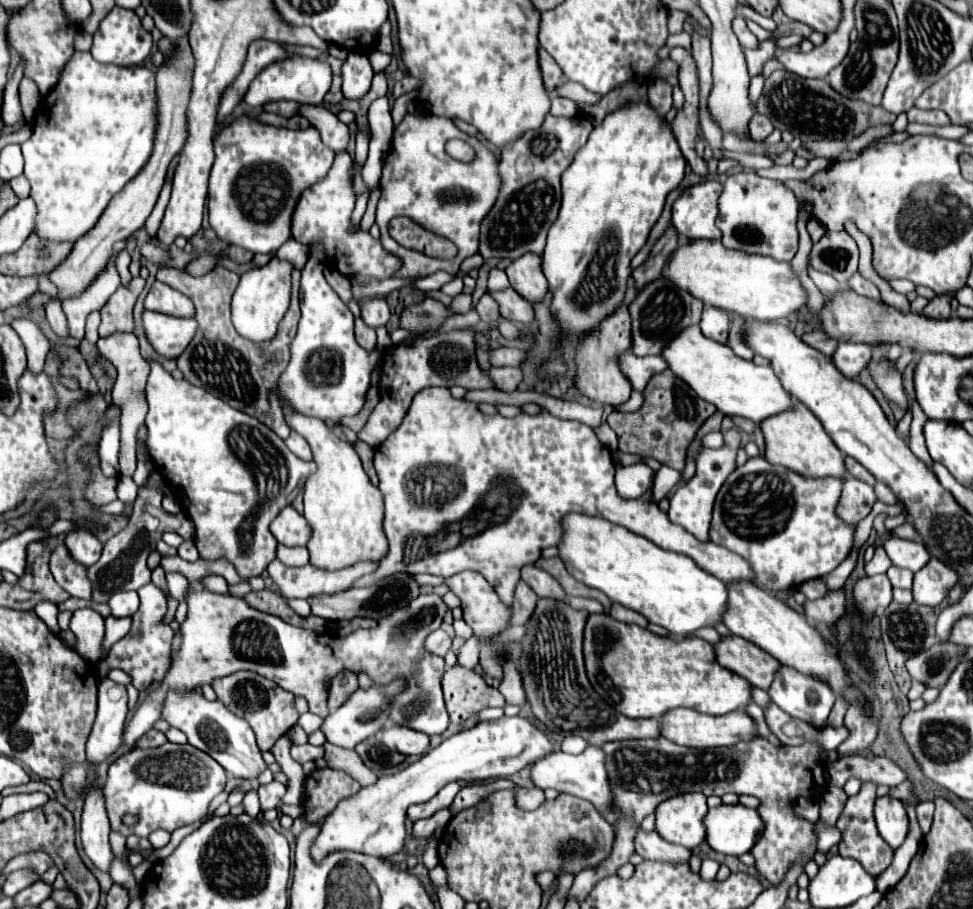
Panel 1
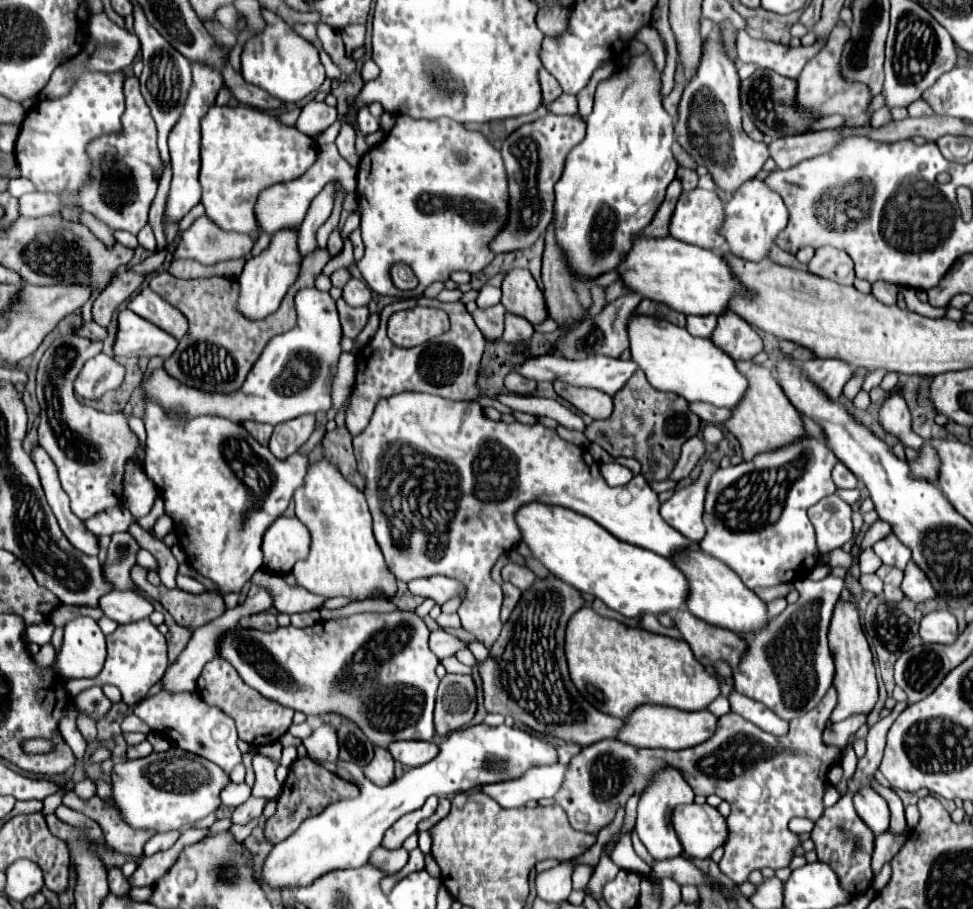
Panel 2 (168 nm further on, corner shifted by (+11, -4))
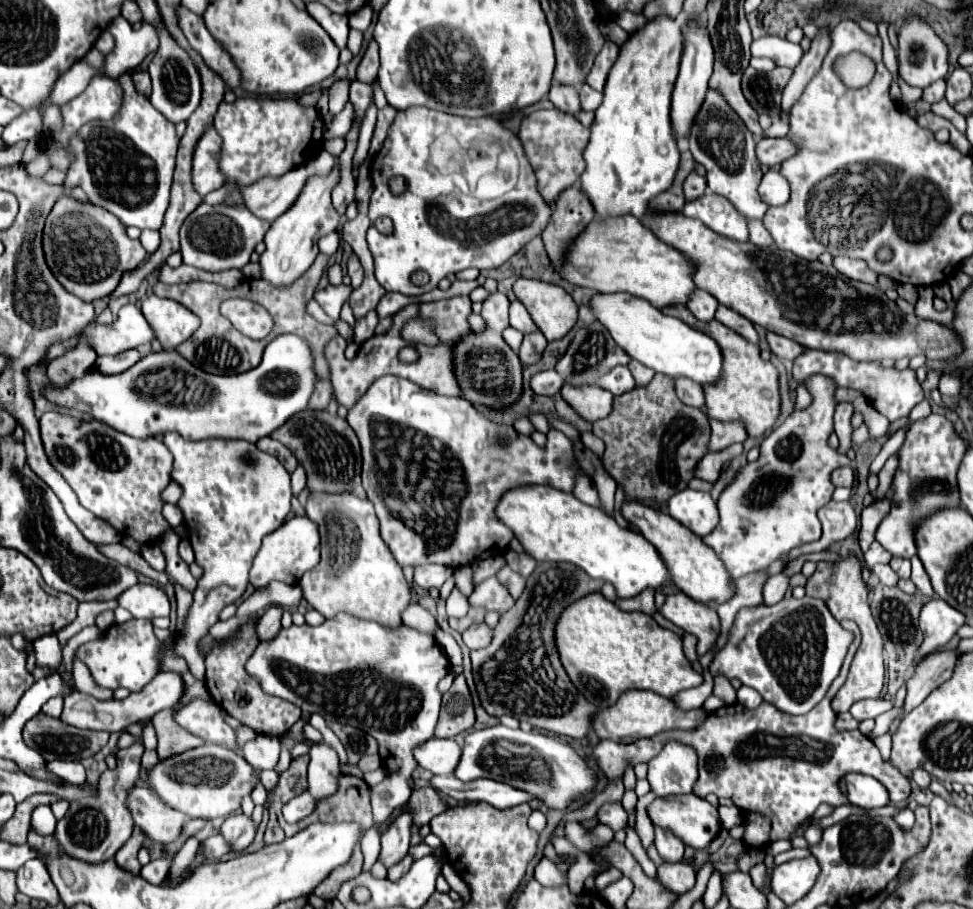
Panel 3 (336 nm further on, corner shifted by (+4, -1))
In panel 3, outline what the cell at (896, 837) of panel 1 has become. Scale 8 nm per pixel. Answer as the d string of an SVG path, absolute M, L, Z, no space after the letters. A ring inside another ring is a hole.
M850 773L844 777L846 785L846 797L852 805L858 805L860 809L880 809L890 803L888 791L882 783L878 783L874 777Z

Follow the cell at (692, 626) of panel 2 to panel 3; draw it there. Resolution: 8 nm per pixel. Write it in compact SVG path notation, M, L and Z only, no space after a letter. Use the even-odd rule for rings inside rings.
M674 593L666 597L660 613L670 619L676 627L692 633L698 639L698 653L704 655L710 651L720 635L720 617L718 613L704 605L696 603L684 593Z

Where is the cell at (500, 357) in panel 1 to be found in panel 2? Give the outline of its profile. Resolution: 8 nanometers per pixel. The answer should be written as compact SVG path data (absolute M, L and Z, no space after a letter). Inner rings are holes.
M547 354L541 358L531 358L527 360L523 366L517 368L519 374L523 374L525 378L533 378L537 382L555 382L561 380L565 384L571 386L585 386L585 388L597 388L609 396L613 396L617 390L621 390L625 386L625 382L633 376L633 372L637 370L635 362L623 362L619 358L607 358L607 356L599 356L599 358L587 358L587 360L575 360L569 362L567 358L559 356L559 354Z

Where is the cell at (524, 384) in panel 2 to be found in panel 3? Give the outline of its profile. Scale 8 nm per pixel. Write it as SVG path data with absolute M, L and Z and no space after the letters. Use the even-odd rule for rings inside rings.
M554 369L540 371L540 373L532 375L532 379L530 379L530 387L538 395L554 395L554 393L558 393L562 383L564 383L562 377Z

